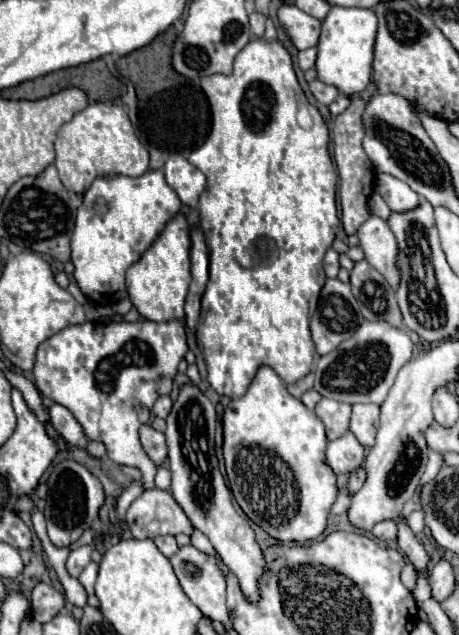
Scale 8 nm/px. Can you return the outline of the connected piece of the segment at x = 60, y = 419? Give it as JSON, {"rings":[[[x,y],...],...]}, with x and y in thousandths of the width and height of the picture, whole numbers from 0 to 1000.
{"rings":[[[111,636],[107,639],[107,661],[111,661],[111,671],[159,702],[172,702],[172,706],[185,706],[190,702],[190,693],[176,680],[176,671],[168,668],[168,661],[155,655],[155,649],[146,643],[137,643],[133,636]]]}

